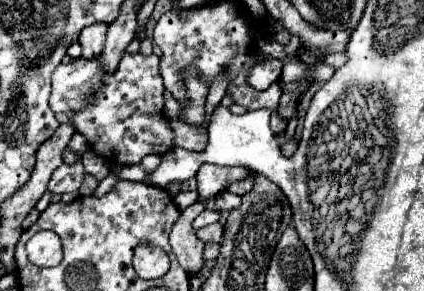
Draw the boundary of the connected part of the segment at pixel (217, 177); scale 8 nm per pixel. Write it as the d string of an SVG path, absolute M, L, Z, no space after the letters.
M202 164L196 180L198 180L198 194L200 198L212 198L228 188L230 182L246 180L250 170L244 166L216 166L216 164Z

